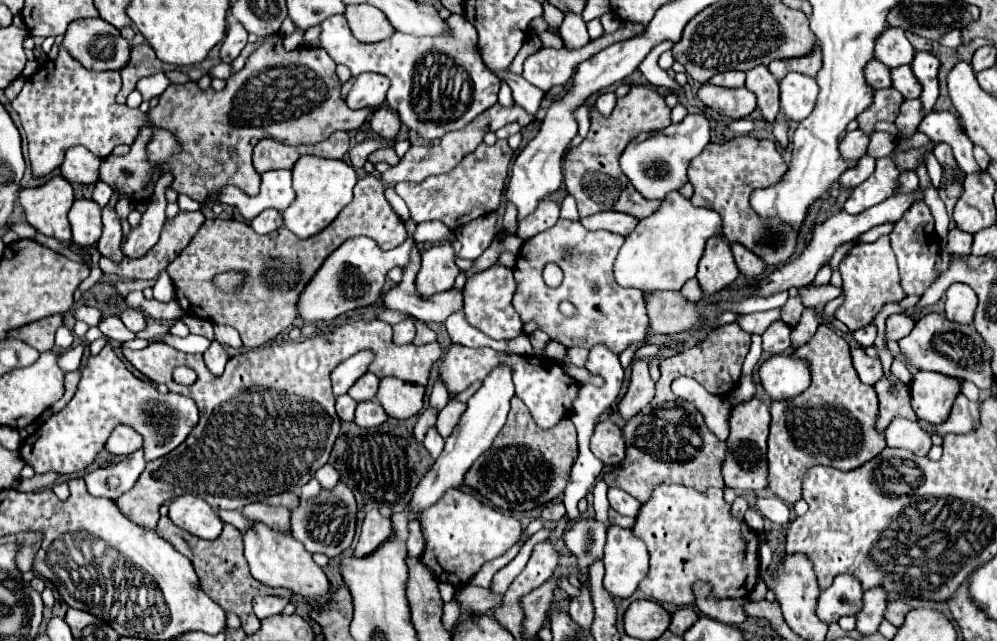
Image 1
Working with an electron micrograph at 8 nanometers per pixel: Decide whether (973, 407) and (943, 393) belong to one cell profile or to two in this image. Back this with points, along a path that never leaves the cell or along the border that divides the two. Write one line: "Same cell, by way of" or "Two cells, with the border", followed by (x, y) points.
Two cells, with the border (918, 417), (931, 424), (945, 422), (951, 413), (957, 396), (961, 393)

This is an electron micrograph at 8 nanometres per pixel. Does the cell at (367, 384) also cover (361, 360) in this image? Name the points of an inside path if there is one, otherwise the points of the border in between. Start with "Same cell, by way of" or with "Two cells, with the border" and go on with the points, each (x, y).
Two cells, with the border (347, 394), (349, 388), (363, 374), (370, 371)

